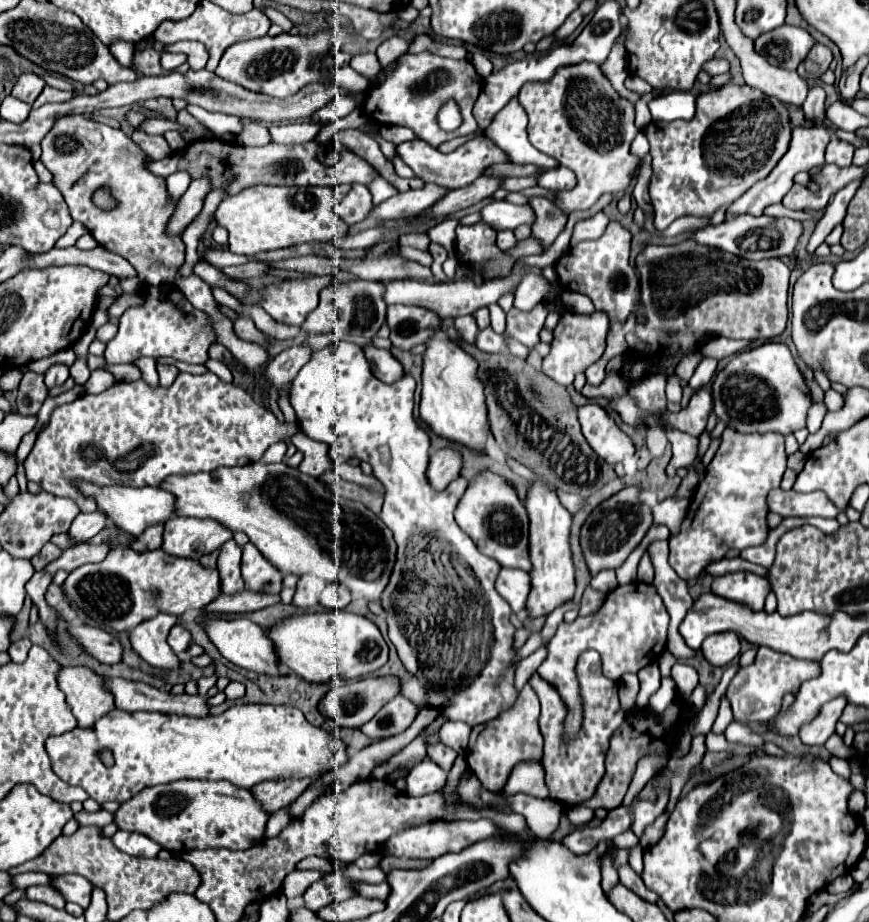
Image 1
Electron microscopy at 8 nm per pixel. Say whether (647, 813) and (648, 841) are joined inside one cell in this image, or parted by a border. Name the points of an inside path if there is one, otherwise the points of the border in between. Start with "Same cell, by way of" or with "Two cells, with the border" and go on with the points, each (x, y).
Two cells, with the border (637, 839), (642, 838), (643, 833), (646, 831), (646, 828), (649, 825), (652, 825), (660, 816), (664, 815), (664, 812), (666, 812)

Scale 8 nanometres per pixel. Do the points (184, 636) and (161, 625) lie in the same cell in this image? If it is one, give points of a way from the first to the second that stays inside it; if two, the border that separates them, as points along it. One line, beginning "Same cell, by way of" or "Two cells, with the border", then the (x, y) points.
Two cells, with the border (178, 624), (176, 624), (171, 629), (171, 632), (167, 637), (167, 643), (169, 644), (169, 647), (171, 647), (171, 649), (178, 656), (181, 656)

